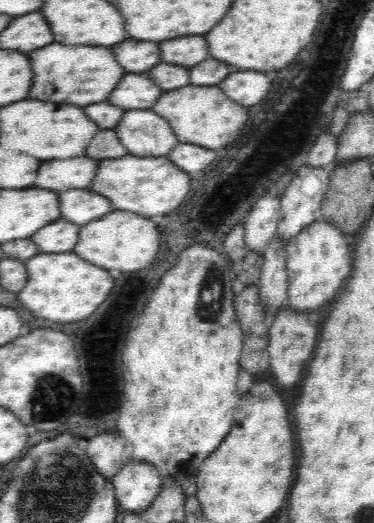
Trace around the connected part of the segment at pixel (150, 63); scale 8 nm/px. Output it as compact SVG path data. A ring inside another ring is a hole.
M120 41L110 47L124 73L144 73L158 63L158 45L148 41Z

